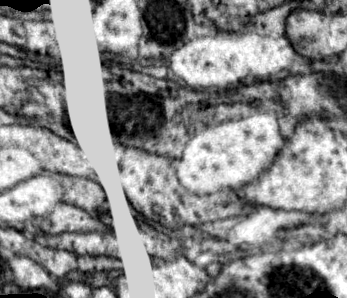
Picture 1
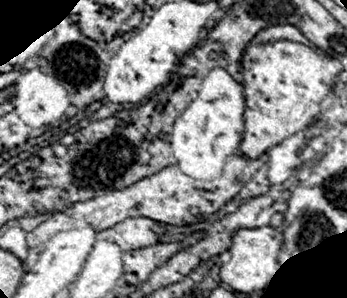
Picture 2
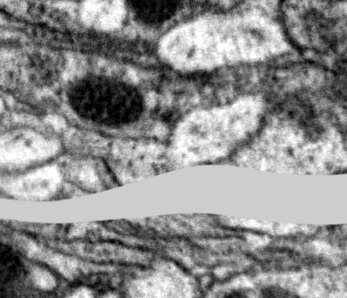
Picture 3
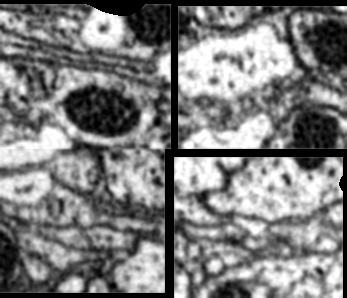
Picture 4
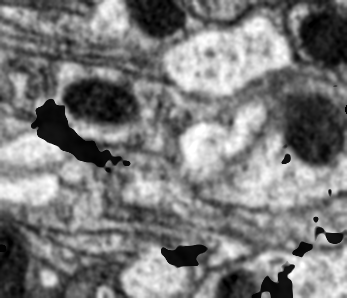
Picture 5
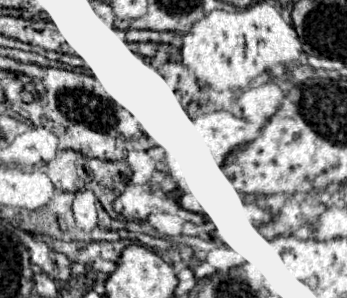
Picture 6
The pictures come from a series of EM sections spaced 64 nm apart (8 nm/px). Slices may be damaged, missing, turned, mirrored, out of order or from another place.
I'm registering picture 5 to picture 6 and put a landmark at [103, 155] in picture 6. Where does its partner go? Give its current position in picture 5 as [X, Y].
[117, 142]

